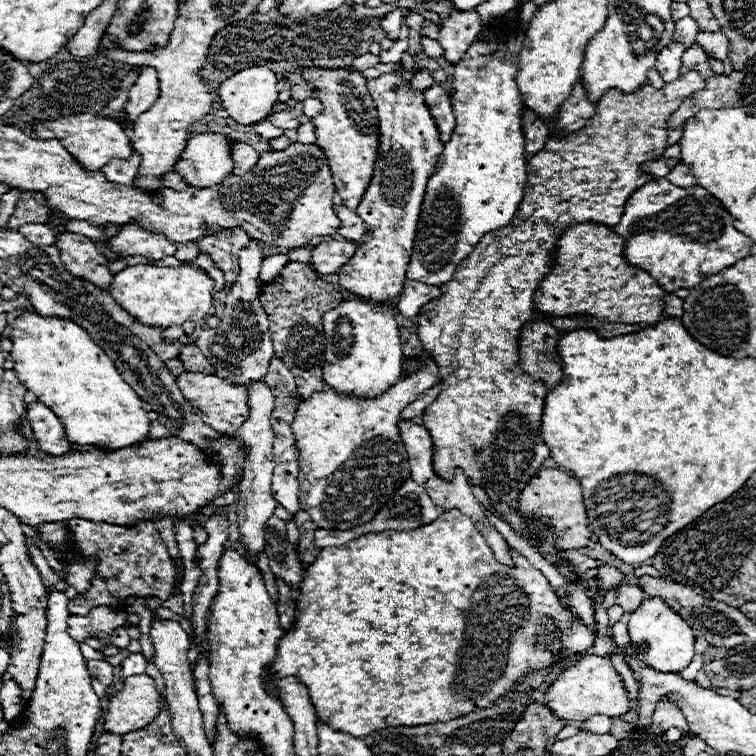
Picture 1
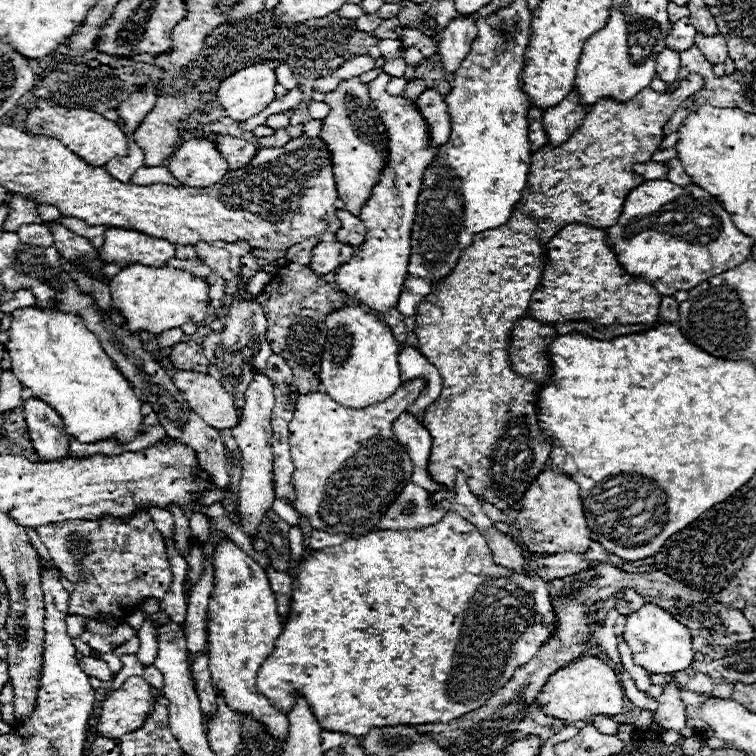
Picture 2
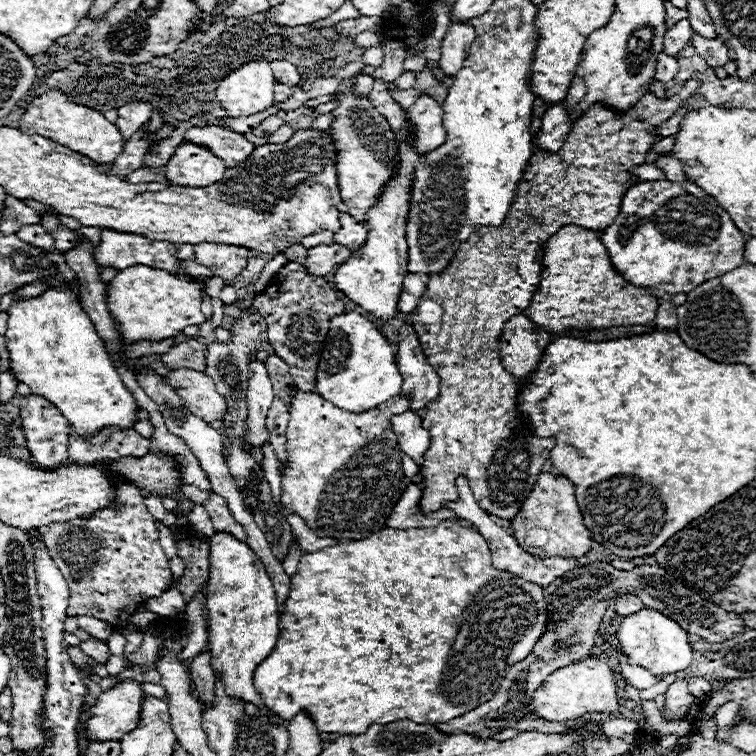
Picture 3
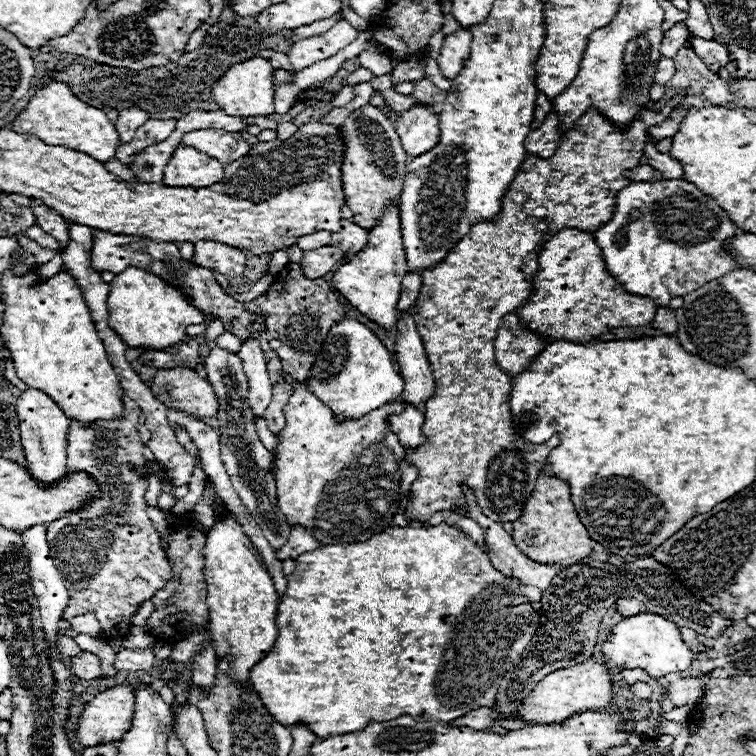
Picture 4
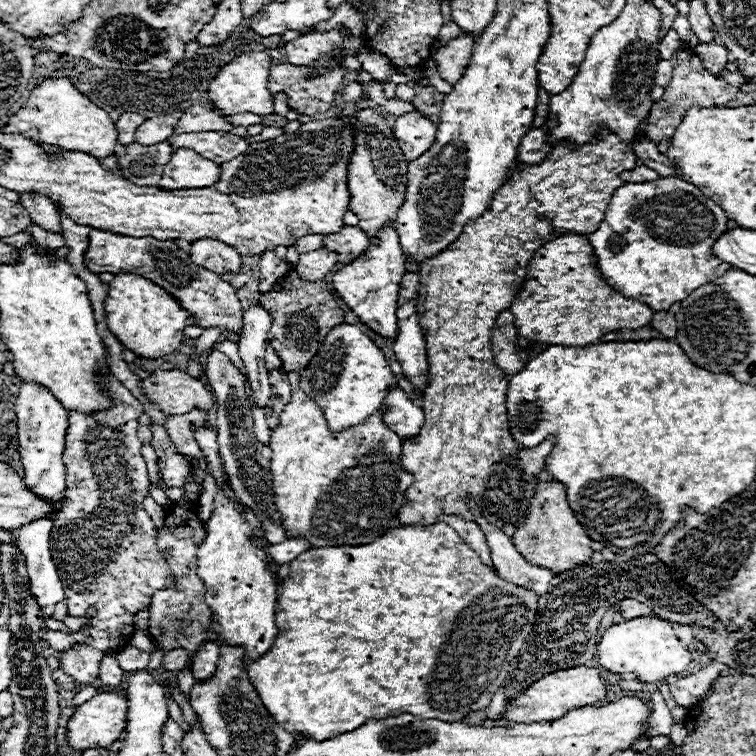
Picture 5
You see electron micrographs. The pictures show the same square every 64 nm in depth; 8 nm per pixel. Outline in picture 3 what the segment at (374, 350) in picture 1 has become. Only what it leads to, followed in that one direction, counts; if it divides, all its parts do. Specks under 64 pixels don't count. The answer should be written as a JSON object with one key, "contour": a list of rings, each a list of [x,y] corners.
{"contour":[[[358,312],[332,316],[316,372],[316,392],[342,410],[366,412],[400,394],[400,388],[402,376],[396,366],[396,352],[376,324]]]}

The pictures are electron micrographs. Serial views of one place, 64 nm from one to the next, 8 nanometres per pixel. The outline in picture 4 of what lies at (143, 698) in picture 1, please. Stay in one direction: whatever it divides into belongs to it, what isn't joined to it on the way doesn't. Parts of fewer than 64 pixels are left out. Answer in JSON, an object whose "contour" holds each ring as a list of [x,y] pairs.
{"contour":[[[114,686],[108,688],[100,694],[96,694],[88,706],[84,708],[80,720],[78,720],[78,728],[76,728],[76,738],[80,744],[84,746],[96,746],[96,744],[106,744],[106,742],[118,742],[124,732],[130,730],[132,726],[132,716],[134,716],[134,688],[132,686]]]}

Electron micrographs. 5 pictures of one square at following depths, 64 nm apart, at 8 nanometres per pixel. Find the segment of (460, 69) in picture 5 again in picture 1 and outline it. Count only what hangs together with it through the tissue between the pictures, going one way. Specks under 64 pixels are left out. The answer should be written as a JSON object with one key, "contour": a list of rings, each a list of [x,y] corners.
{"contour":[[[476,10],[452,12],[440,26],[438,42],[446,52],[444,58],[456,64],[464,56],[464,52],[470,48],[470,44],[476,40],[480,30],[482,30],[482,20]]]}

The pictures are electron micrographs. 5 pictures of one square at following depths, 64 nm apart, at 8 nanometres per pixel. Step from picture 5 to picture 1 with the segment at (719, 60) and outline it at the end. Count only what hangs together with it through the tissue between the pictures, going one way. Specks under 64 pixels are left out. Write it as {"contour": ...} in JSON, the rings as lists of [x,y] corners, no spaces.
{"contour":[[[720,30],[718,32],[698,32],[696,42],[708,54],[708,58],[724,60],[730,52],[730,40]]]}

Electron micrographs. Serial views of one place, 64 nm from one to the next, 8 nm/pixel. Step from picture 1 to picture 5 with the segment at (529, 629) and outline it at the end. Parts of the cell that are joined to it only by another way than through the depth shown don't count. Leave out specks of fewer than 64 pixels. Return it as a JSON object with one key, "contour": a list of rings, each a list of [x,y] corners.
{"contour":[[[430,524],[430,526],[398,526],[388,530],[384,536],[376,538],[370,544],[360,546],[324,546],[310,548],[300,558],[292,560],[290,574],[284,578],[284,584],[278,588],[278,604],[276,604],[276,626],[278,636],[272,648],[252,662],[246,672],[260,692],[262,704],[268,708],[272,718],[292,734],[306,734],[316,742],[334,738],[344,732],[352,732],[360,728],[368,718],[384,720],[390,716],[412,714],[416,718],[436,718],[442,722],[458,722],[470,712],[482,710],[490,706],[492,696],[502,686],[510,660],[518,656],[524,640],[528,638],[532,624],[536,620],[536,604],[538,596],[526,588],[520,588],[512,582],[506,582],[498,576],[498,572],[486,566],[480,556],[452,530],[448,524]]]}

